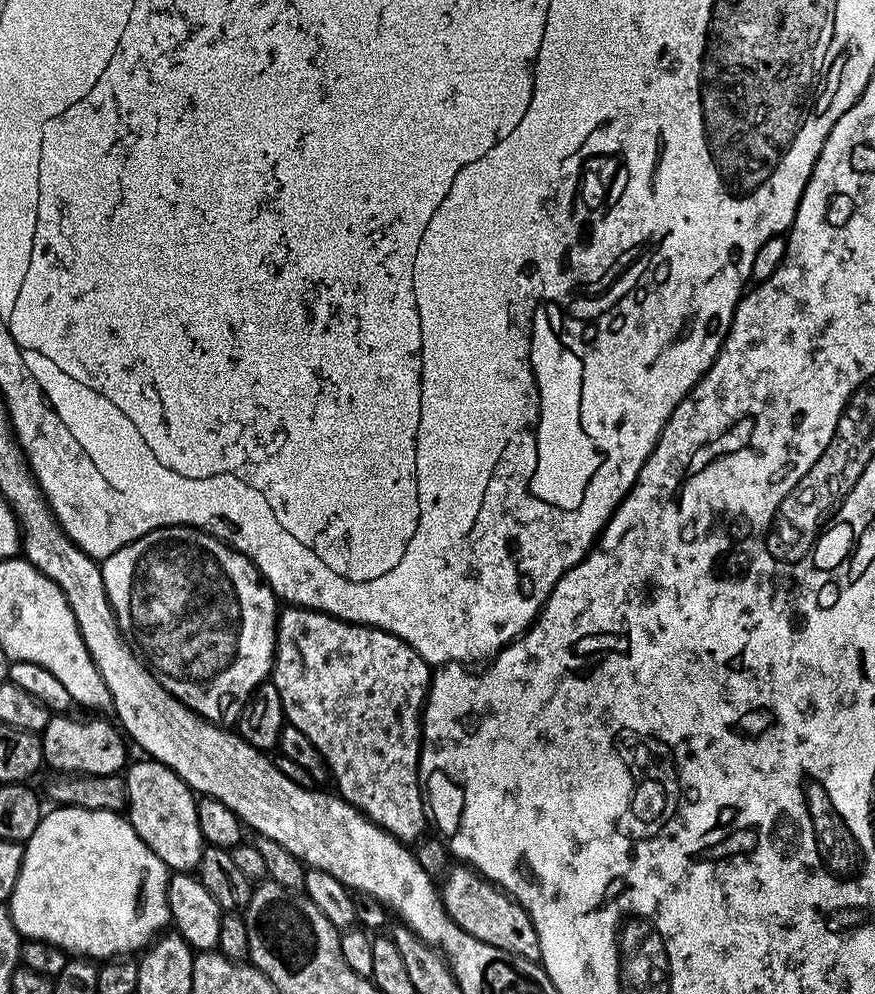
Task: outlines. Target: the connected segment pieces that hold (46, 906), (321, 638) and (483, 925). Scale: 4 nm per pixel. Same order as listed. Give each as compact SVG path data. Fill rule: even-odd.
M56 806L51 810L53 812L45 811L41 815L38 830L34 830L32 837L24 844L24 861L22 862L22 870L18 874L18 886L14 886L12 899L7 901L6 904L17 932L20 933L21 937L53 944L63 948L65 952L73 957L87 958L92 962L107 962L113 958L124 958L129 954L136 954L147 948L154 937L163 933L170 924L168 915L168 878L170 869L153 854L146 846L146 842L142 842L142 838L138 838L138 834L121 813L69 808L67 806Z
M288 606L277 615L276 618L276 660L272 663L270 682L278 690L284 707L284 718L289 724L293 724L322 754L330 780L336 783L335 791L341 800L357 808L362 815L367 816L373 824L389 832L395 840L409 846L424 840L427 828L430 828L430 816L426 811L426 797L422 791L420 779L420 742L422 739L422 713L424 701L428 698L428 686L432 683L430 665L421 658L417 652L404 640L383 632L380 628L368 628L365 624L352 624L348 620L340 620L337 616L331 616L325 612L316 612L312 608L298 608Z
M468 866L449 867L442 880L442 899L451 920L466 930L466 934L478 938L478 942L498 946L498 950L506 950L527 960L539 961L538 934L527 910L479 872Z

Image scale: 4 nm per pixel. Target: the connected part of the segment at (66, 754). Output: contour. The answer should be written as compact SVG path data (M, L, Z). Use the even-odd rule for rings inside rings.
M76 714L53 715L42 733L44 764L52 767L51 771L56 774L114 776L123 773L130 760L128 757L129 745L126 743L125 737L118 731L117 725L111 719L109 720L79 720Z

